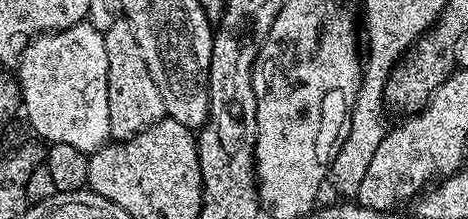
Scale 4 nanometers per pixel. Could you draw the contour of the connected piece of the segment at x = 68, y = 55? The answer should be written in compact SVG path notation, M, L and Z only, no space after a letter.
M90 21L78 22L64 30L56 30L32 38L18 60L17 81L21 91L21 110L27 113L27 122L36 130L44 143L69 144L82 154L90 156L94 150L107 145L111 138L109 124L109 55L105 53L105 40L100 27L90 26Z

